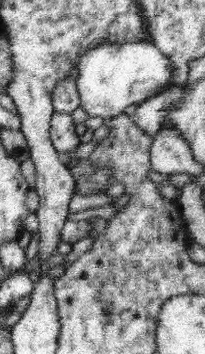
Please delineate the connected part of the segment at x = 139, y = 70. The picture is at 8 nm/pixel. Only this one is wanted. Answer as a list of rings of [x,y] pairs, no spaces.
[[[151,41],[103,43],[86,52],[78,63],[77,91],[80,106],[90,117],[113,118],[129,105],[139,105],[147,98],[172,85],[172,67]]]

